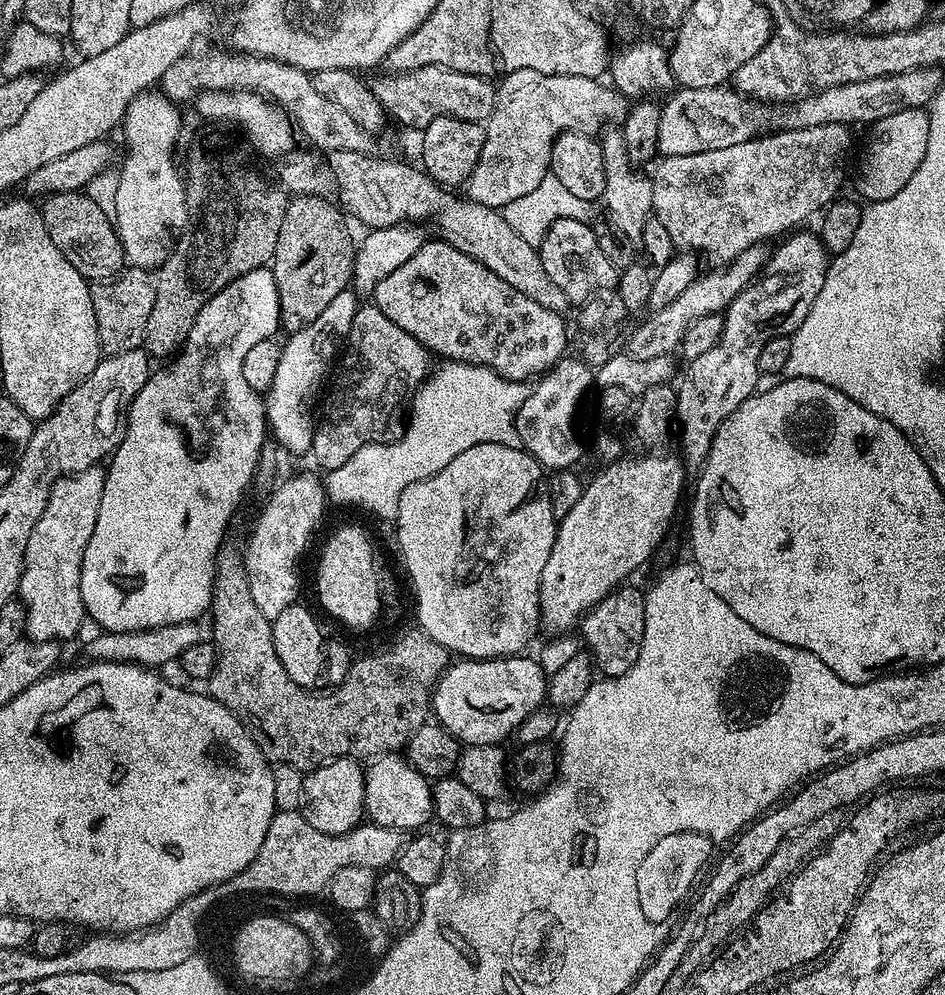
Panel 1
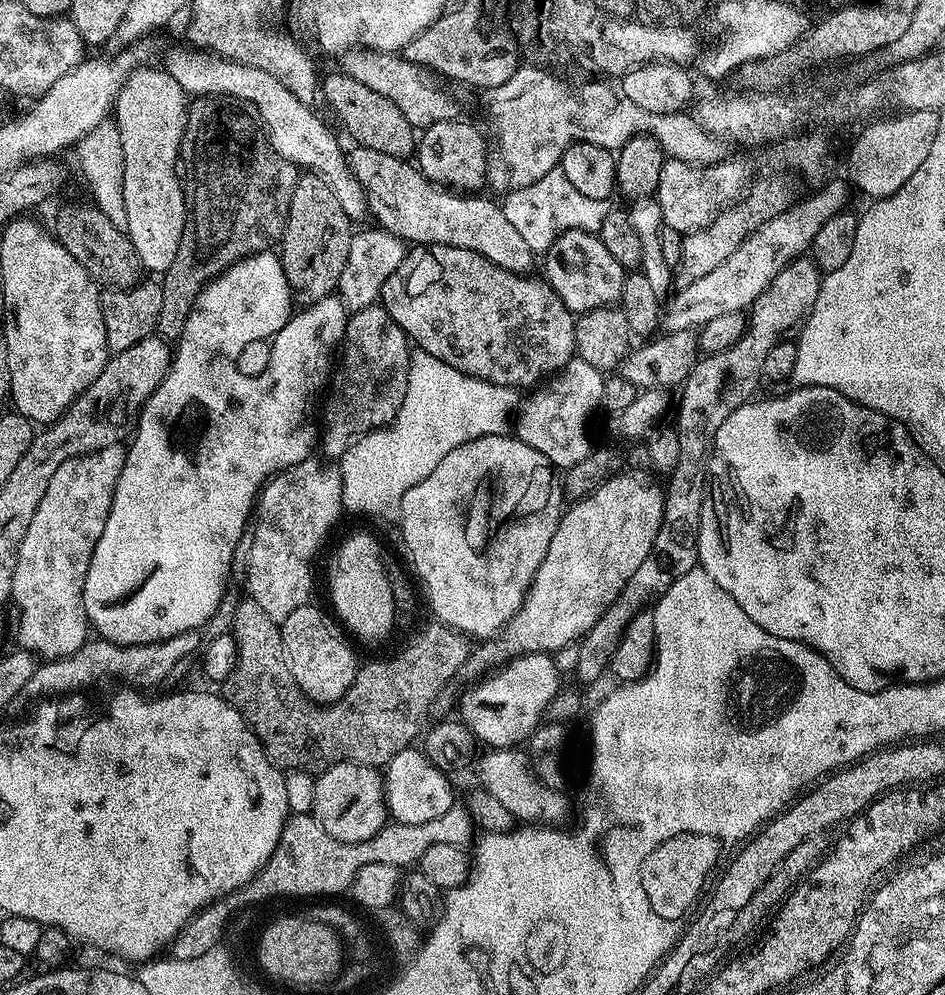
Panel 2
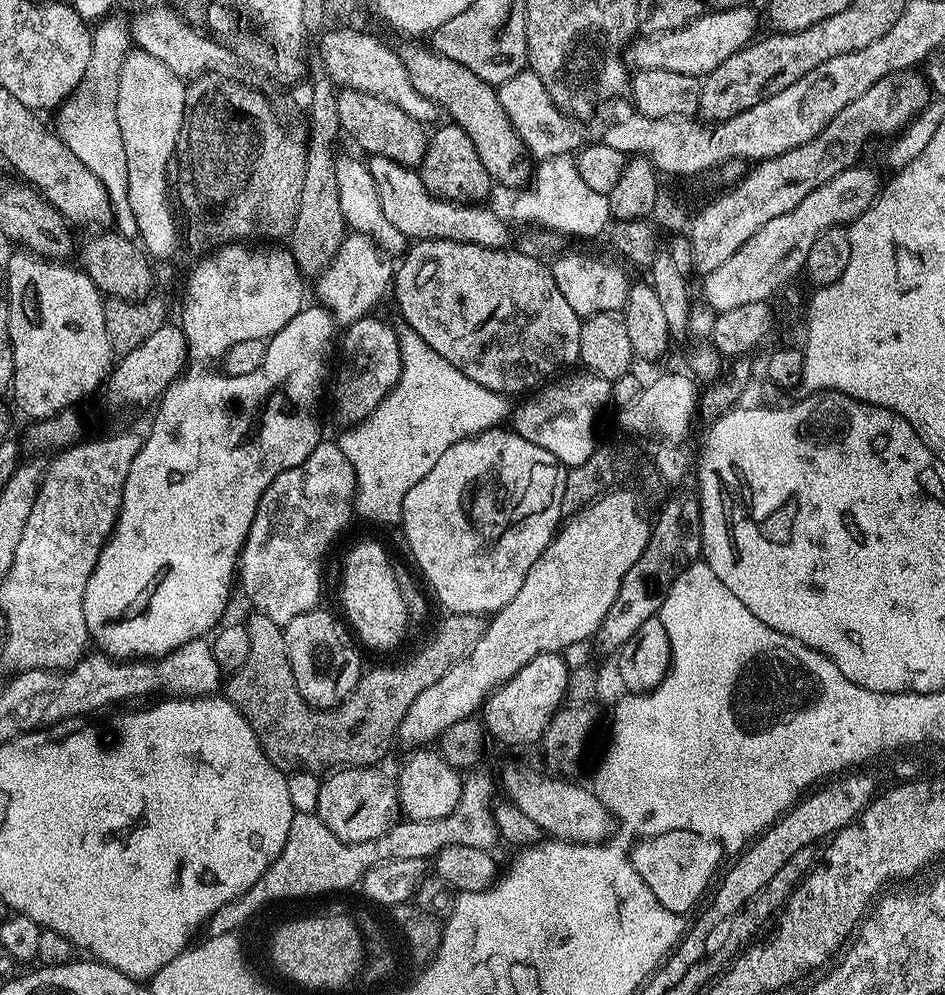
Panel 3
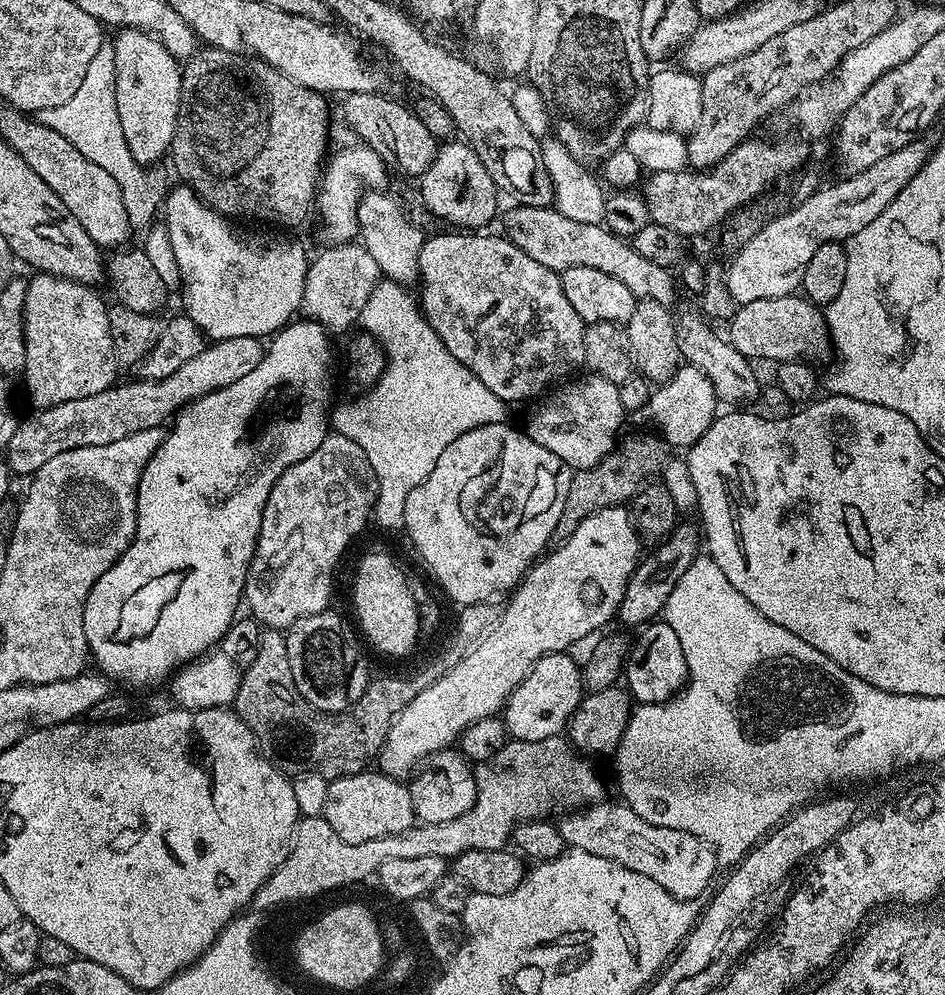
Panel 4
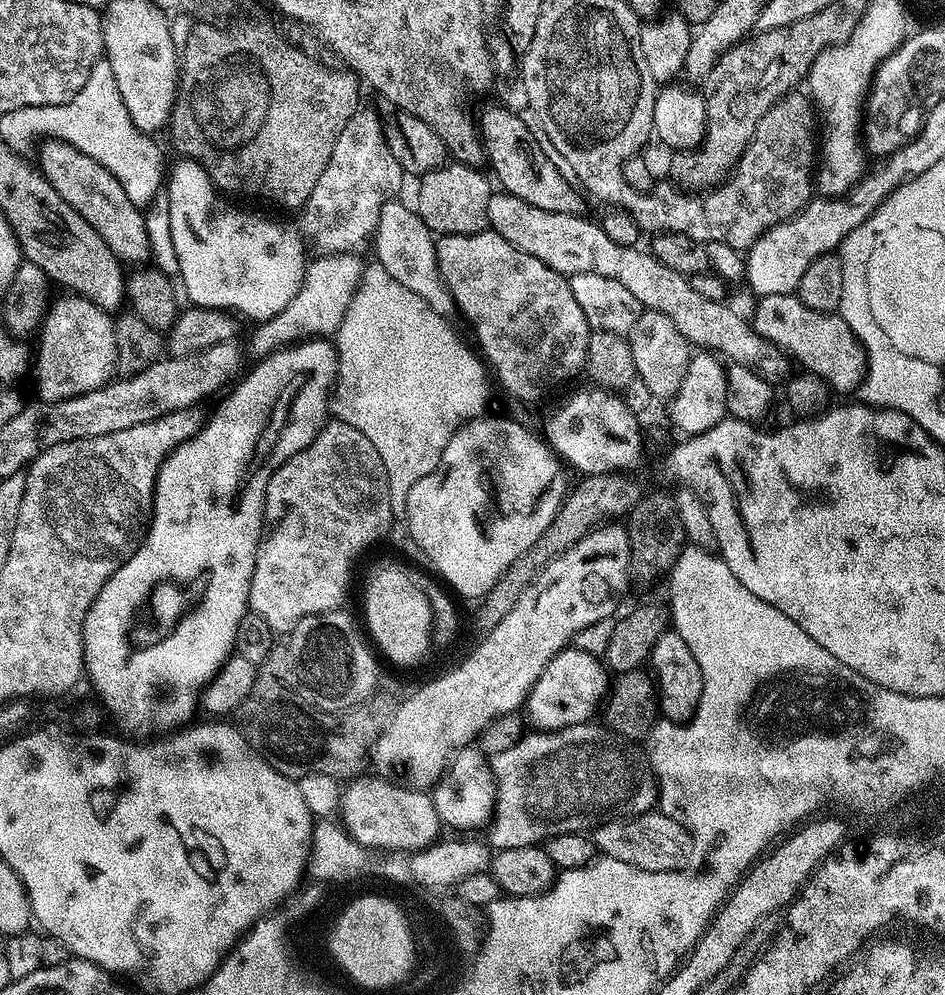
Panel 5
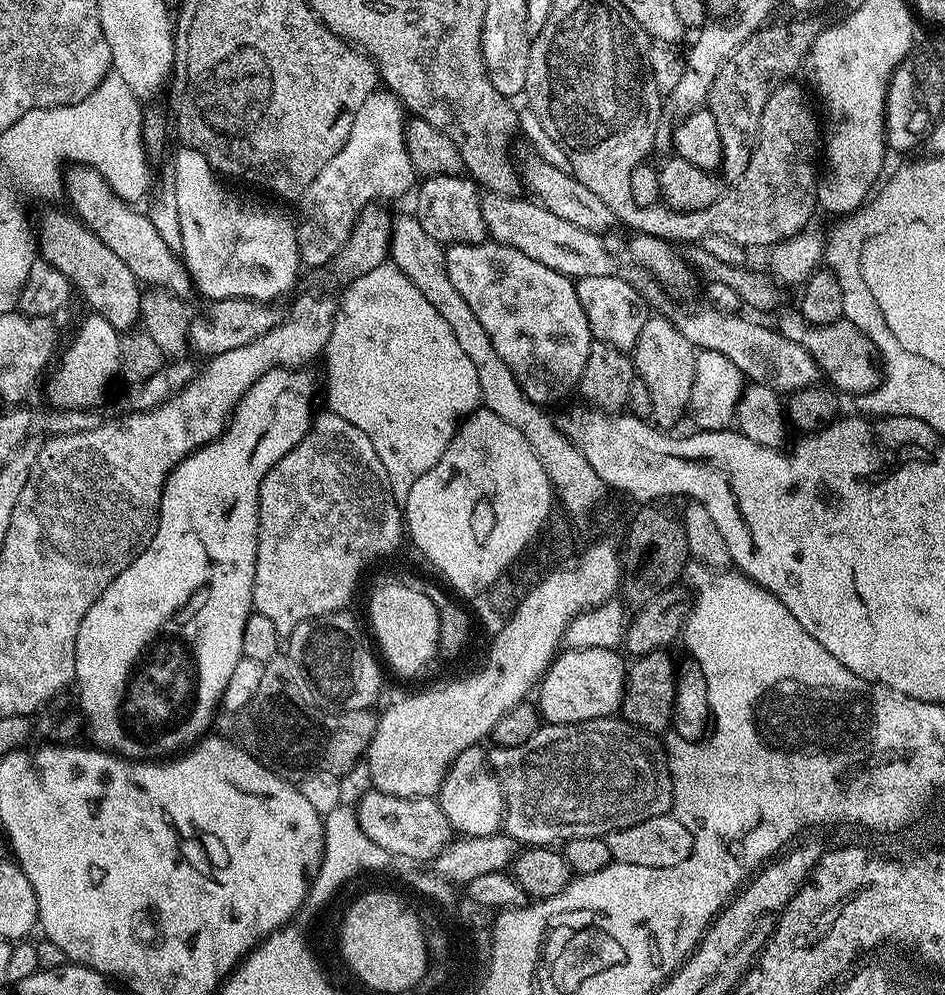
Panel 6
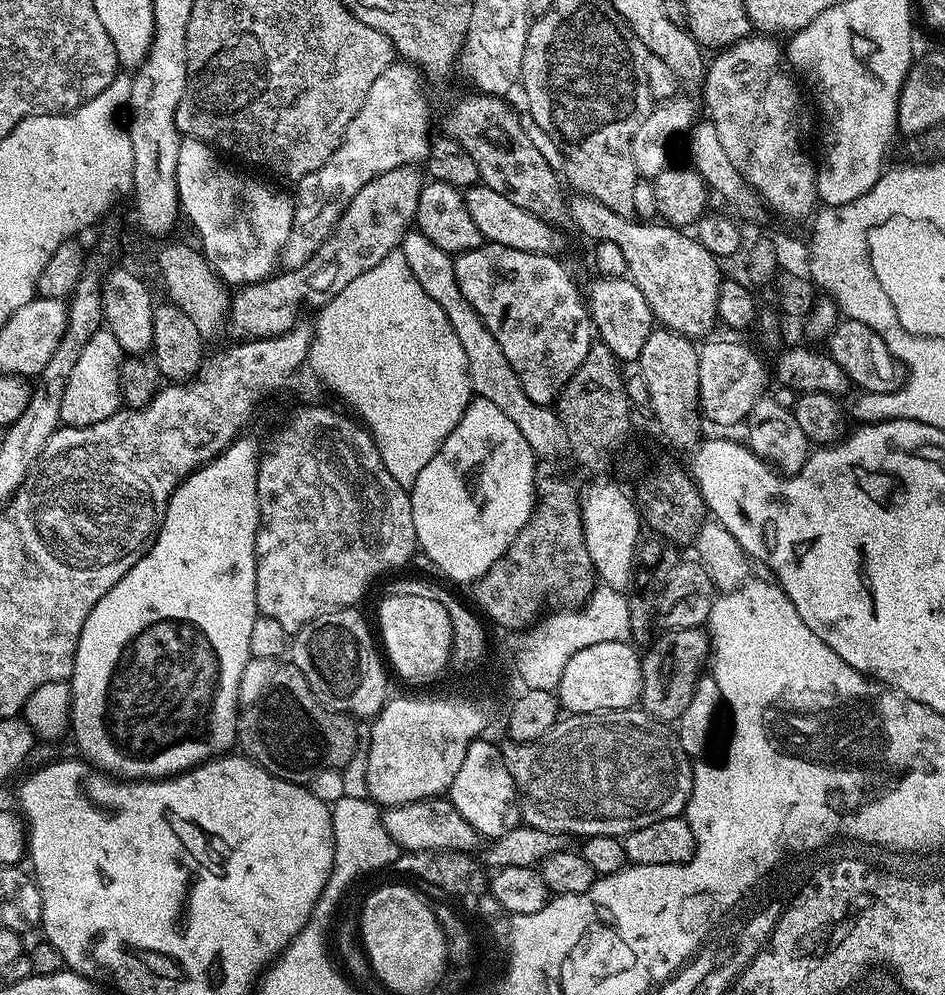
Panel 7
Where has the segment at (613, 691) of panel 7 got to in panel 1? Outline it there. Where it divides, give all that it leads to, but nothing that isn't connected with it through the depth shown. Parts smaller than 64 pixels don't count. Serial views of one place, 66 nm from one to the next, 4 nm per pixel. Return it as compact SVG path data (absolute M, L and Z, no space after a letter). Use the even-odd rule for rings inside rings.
M517 654L515 656L497 656L495 660L473 660L471 658L460 658L455 662L449 663L444 672L436 682L436 687L432 690L432 698L430 701L430 712L434 717L435 723L442 725L450 735L456 737L461 745L467 746L470 744L500 744L504 739L511 737L523 720L528 717L537 708L545 703L546 693L548 690L548 676L545 669L540 667L539 659L528 657L528 654Z

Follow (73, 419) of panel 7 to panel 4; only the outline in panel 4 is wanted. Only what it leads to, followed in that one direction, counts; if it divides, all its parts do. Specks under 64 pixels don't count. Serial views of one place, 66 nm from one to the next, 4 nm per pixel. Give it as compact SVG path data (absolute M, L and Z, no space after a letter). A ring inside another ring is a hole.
M48 272L33 275L27 281L24 302L25 366L22 371L24 388L33 409L58 406L62 402L74 402L74 398L86 398L98 394L117 383L118 365L110 338L108 321L109 305L104 304L95 287L79 284Z

